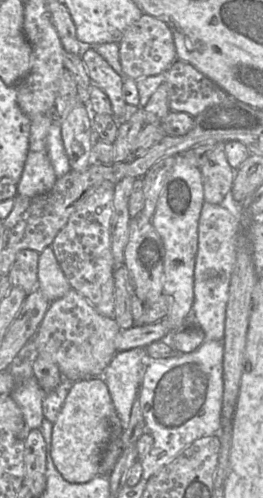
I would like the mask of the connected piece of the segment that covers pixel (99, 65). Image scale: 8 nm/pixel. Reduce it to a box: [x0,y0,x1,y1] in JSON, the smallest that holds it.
[82,46,127,119]

